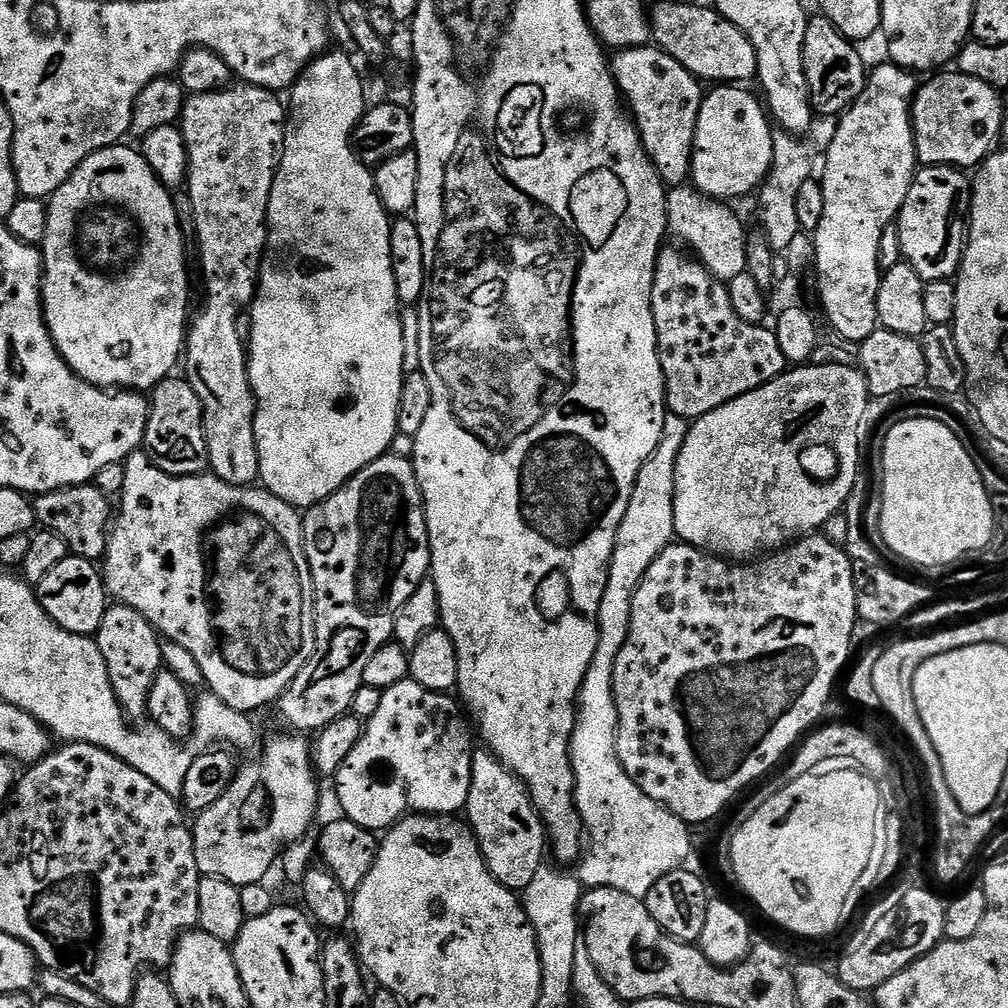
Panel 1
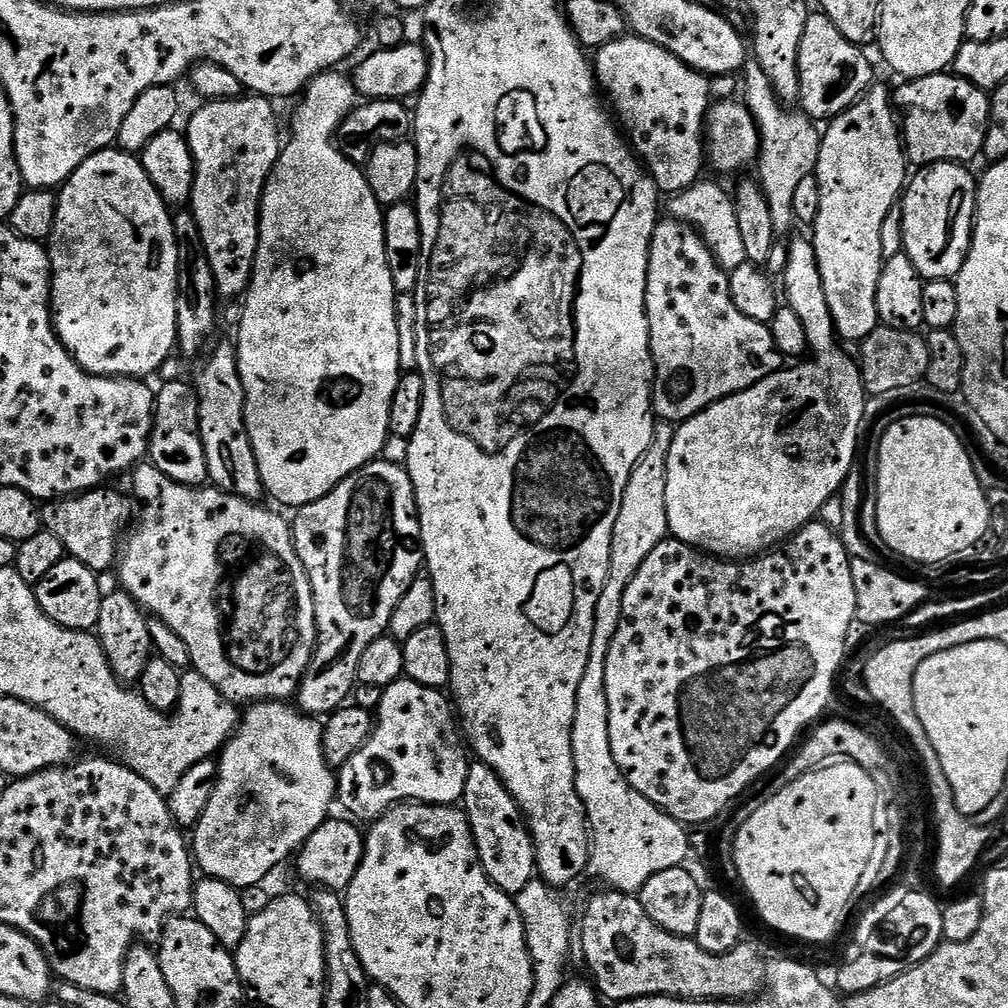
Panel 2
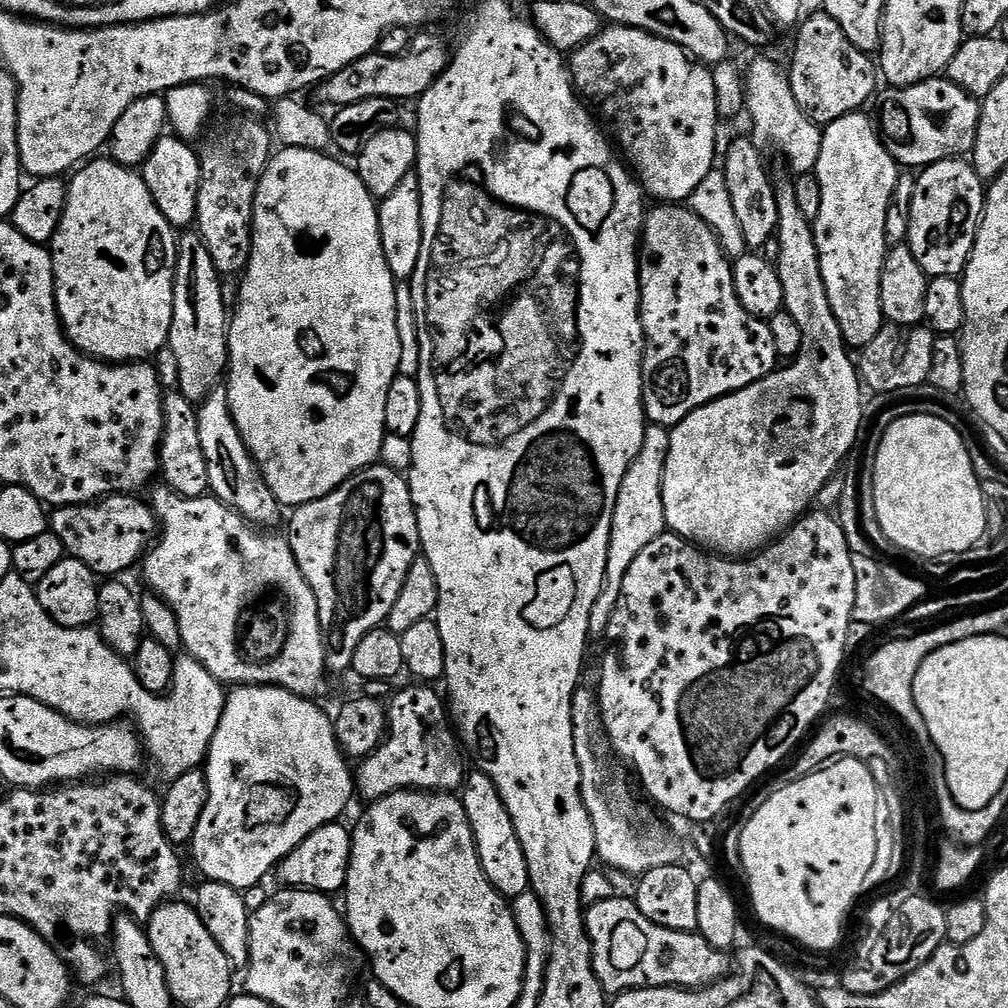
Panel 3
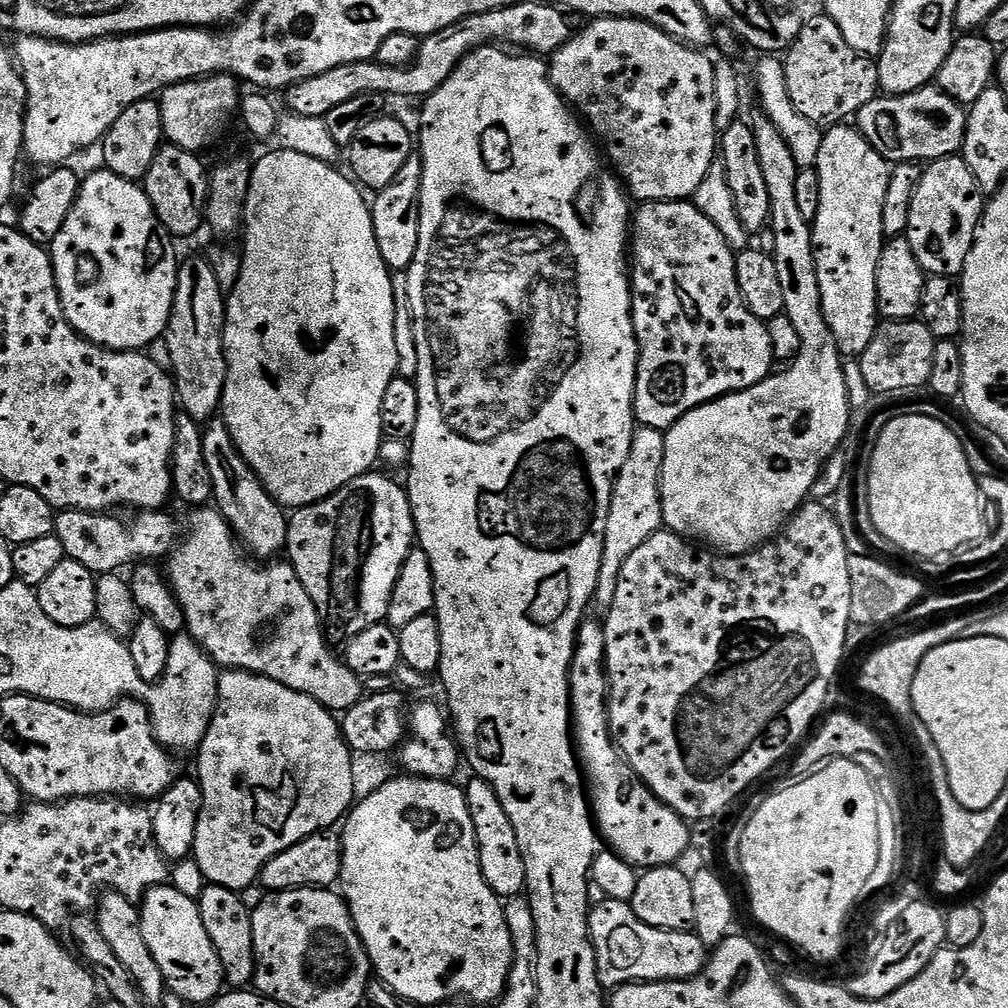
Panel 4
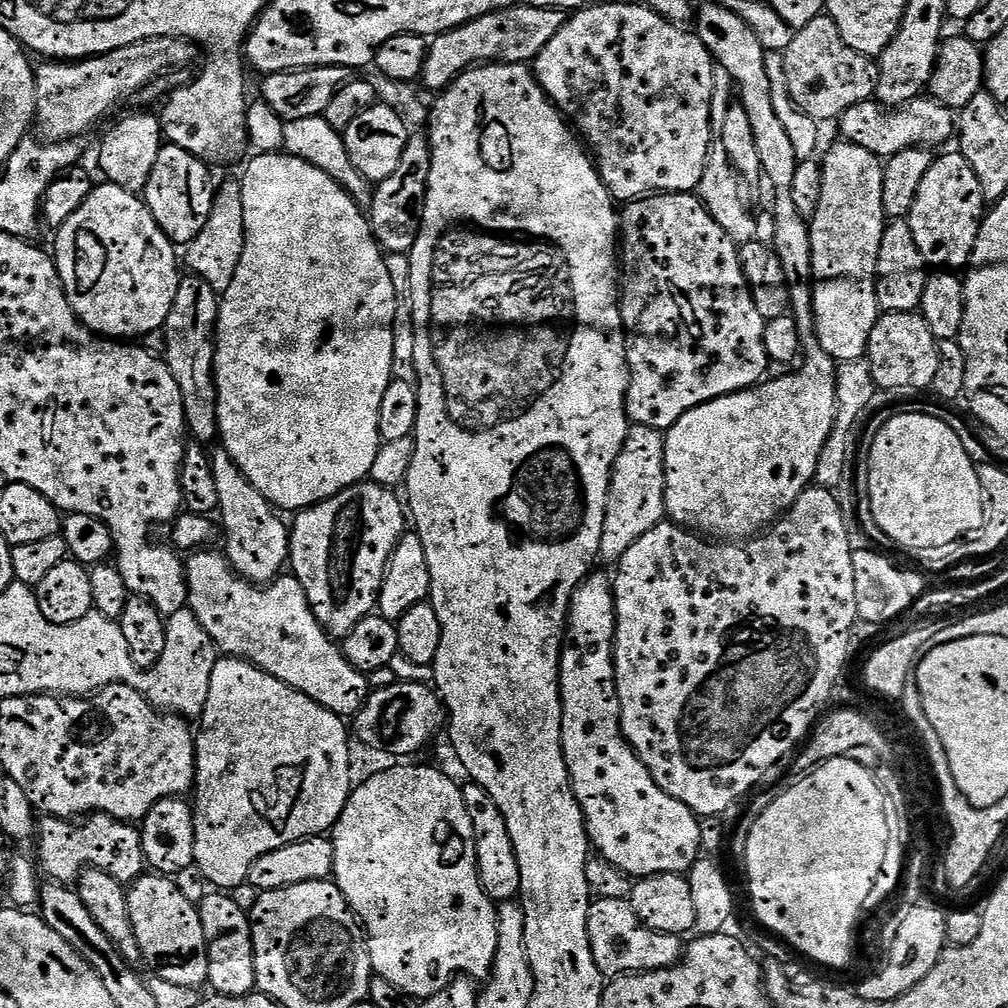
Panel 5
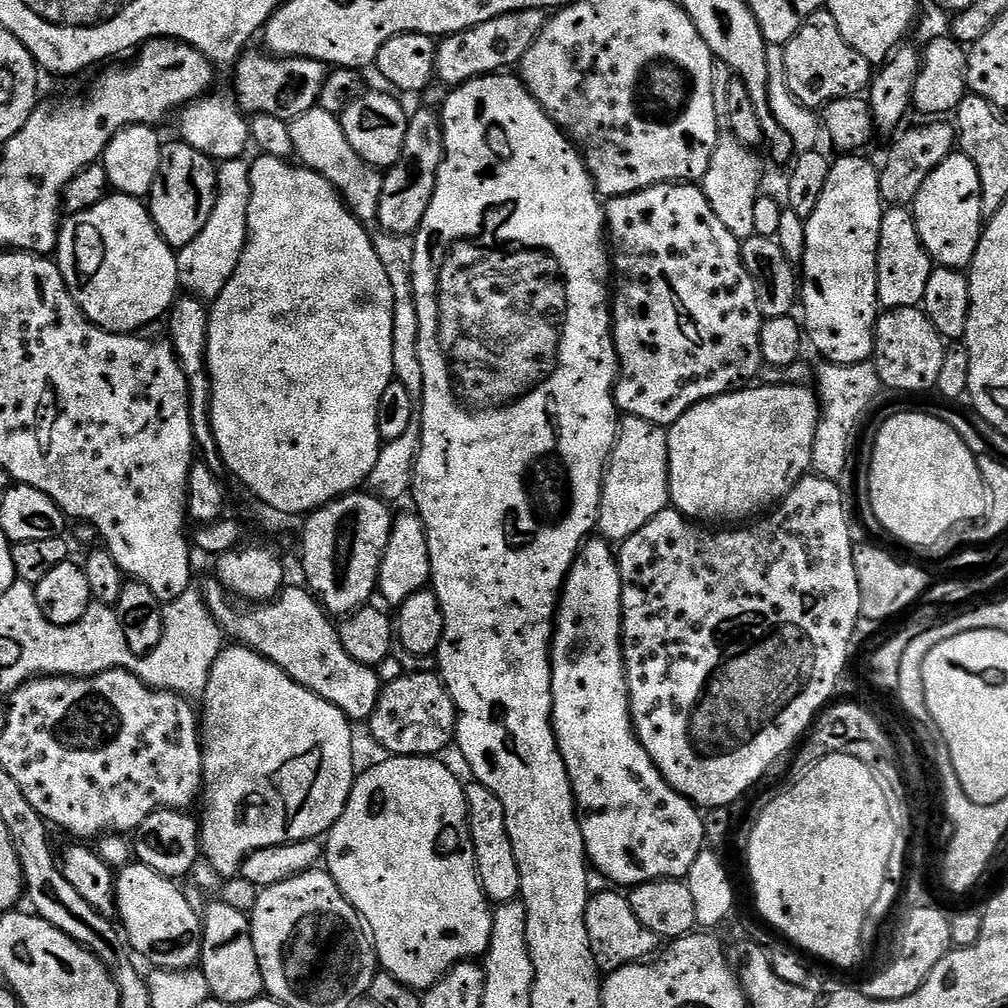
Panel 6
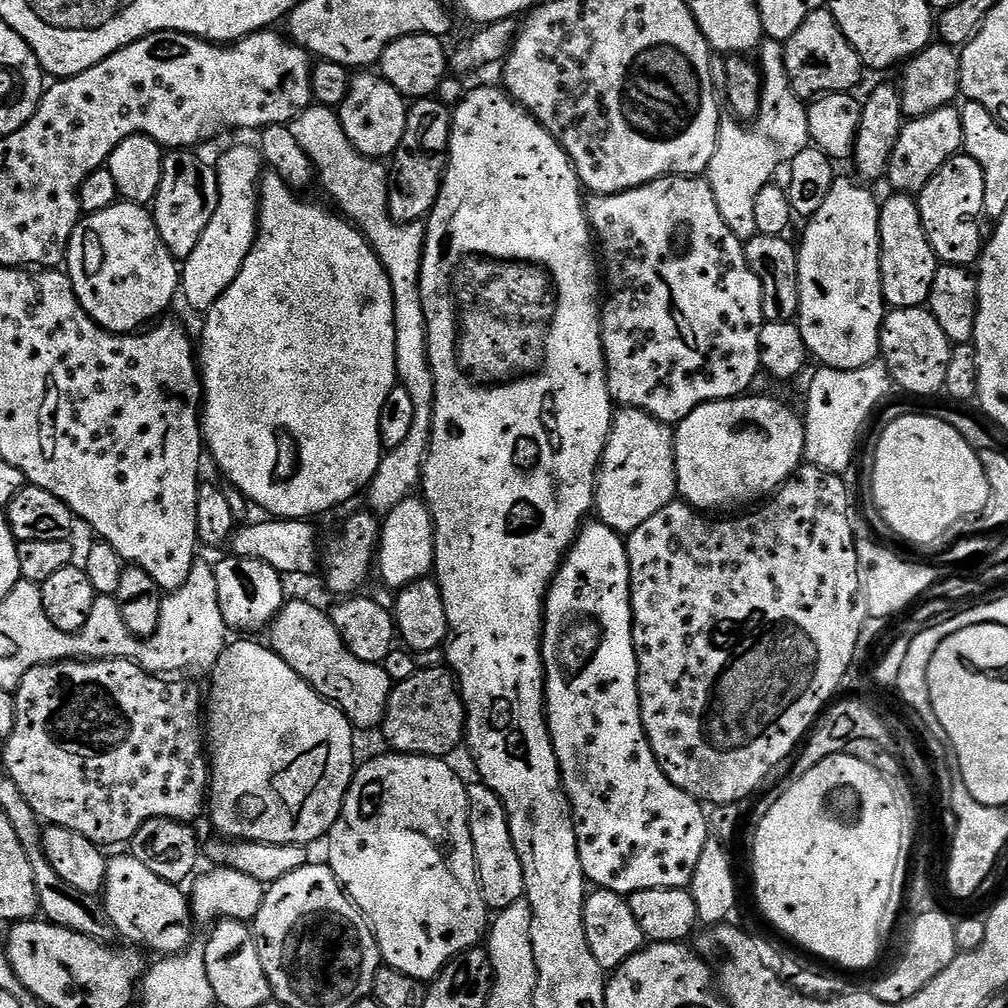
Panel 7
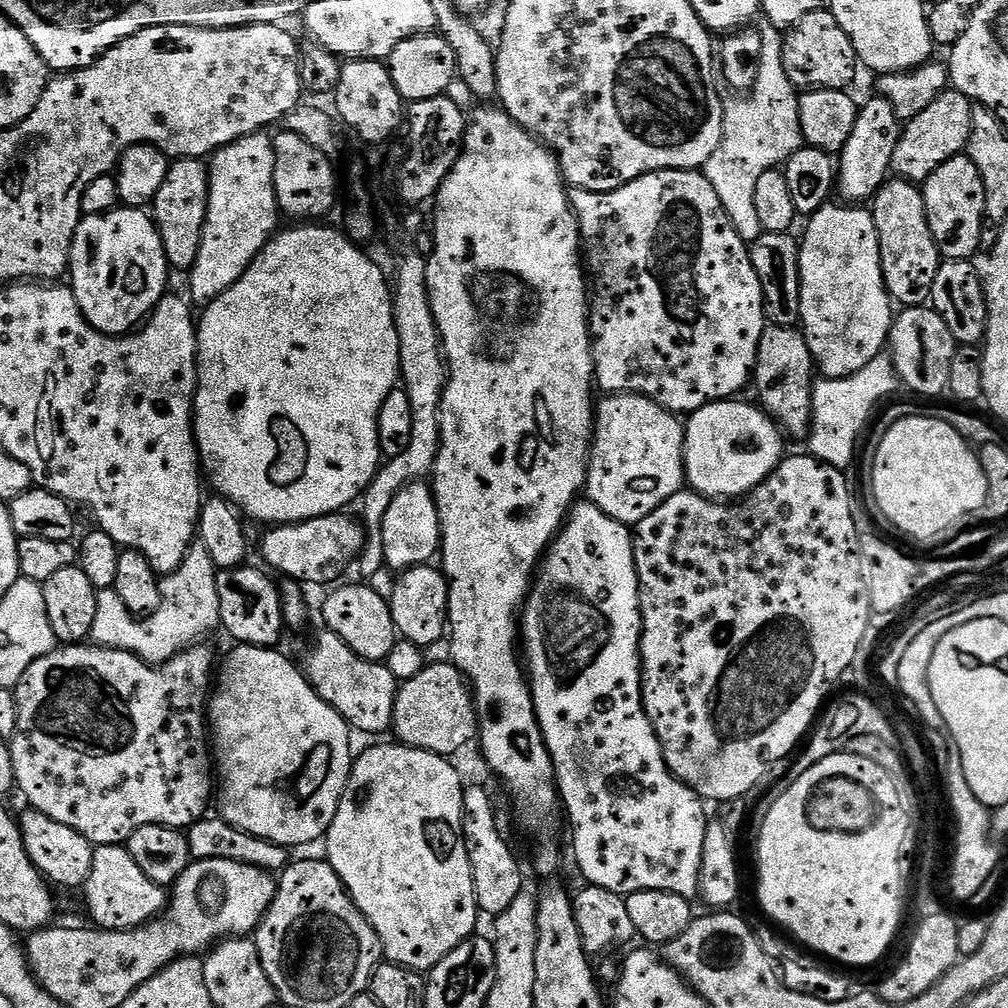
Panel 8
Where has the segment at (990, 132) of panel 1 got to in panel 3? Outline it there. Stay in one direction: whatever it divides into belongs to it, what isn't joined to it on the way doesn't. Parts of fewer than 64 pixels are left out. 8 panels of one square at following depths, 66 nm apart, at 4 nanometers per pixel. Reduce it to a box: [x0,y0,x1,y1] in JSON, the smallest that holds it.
[878,78,981,170]

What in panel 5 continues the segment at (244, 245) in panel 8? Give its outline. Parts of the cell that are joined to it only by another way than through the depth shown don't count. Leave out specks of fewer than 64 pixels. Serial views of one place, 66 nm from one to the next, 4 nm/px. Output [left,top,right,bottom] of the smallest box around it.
[187,183,244,294]

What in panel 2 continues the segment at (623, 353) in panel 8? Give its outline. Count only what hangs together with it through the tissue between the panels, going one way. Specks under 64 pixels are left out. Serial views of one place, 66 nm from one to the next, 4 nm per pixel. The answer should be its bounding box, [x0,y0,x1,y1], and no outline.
[646,218,782,421]

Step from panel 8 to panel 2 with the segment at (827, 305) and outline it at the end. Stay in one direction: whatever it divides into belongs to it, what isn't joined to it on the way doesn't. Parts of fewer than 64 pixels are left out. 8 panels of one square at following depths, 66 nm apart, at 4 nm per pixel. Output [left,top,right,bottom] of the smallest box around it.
[810,82,910,342]

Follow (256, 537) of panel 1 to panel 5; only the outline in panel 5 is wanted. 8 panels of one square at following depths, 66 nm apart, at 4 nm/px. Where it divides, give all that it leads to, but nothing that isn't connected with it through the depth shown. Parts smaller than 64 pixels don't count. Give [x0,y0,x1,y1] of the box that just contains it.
[186,550,370,718]

